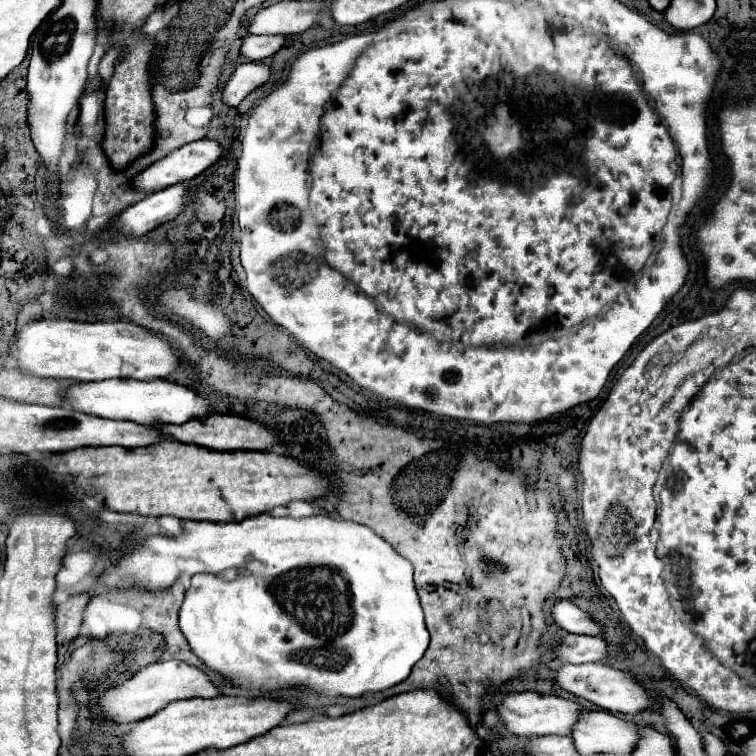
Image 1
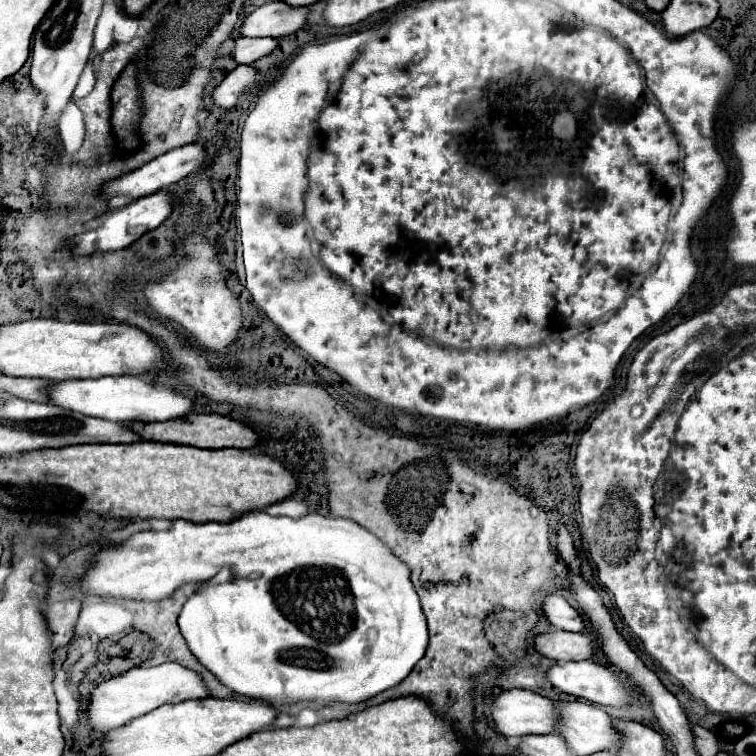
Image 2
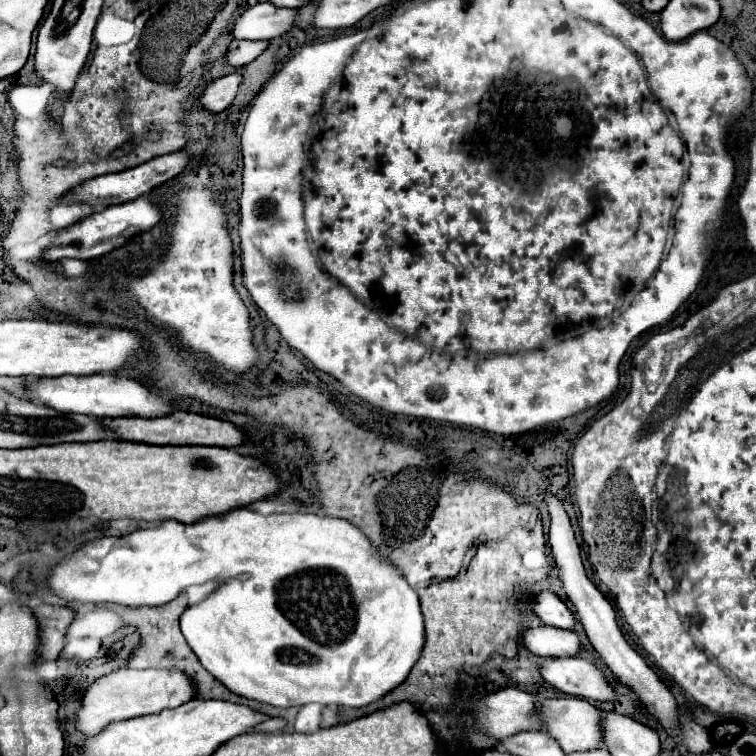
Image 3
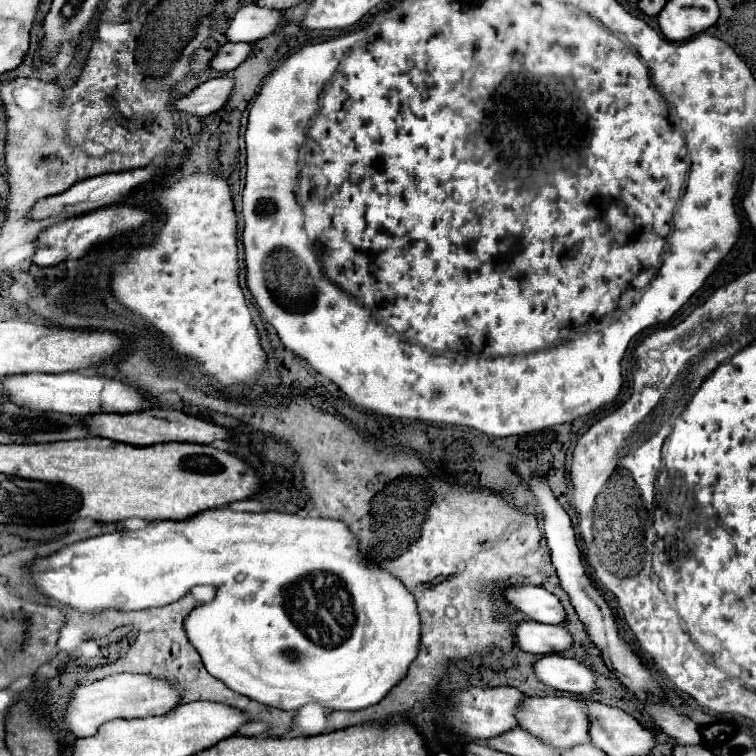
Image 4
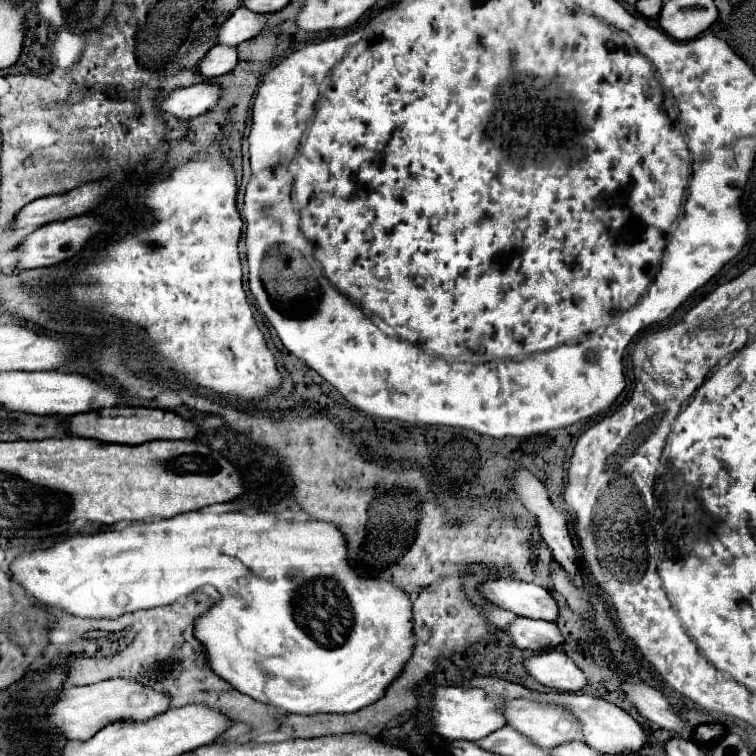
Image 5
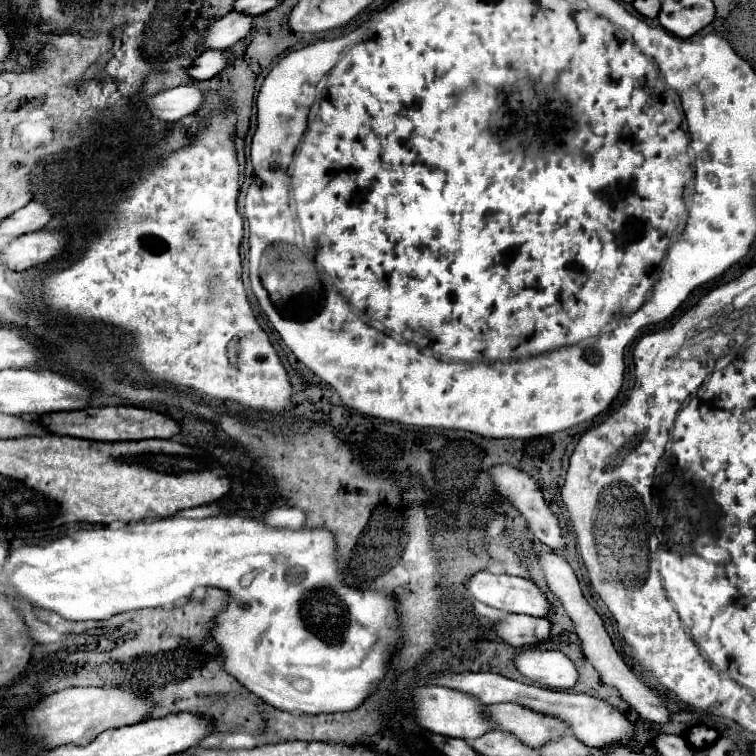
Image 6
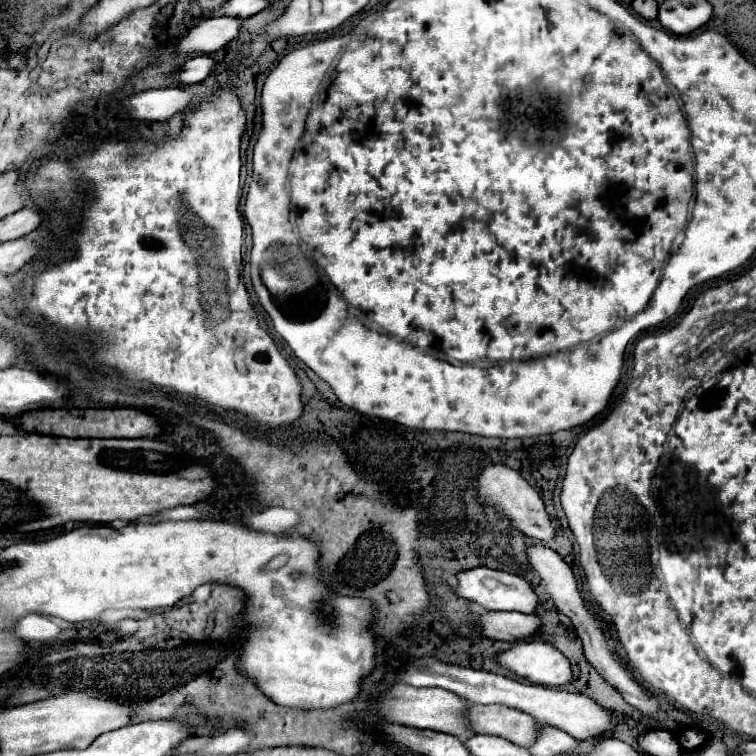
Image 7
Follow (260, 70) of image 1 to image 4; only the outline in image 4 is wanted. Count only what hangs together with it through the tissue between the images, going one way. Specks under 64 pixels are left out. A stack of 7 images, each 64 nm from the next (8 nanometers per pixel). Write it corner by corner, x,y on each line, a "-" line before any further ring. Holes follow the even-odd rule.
218,76
218,78
212,78
200,86
196,86
186,96
176,98
172,104
174,104
176,112
208,116
208,114
214,114
216,110
220,110
220,106
224,106
230,92
232,92
232,78

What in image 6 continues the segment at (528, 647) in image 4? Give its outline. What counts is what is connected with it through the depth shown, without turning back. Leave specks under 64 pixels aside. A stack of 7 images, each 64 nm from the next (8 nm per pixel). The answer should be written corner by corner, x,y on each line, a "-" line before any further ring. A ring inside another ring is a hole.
508,614
504,620
494,622
492,630
500,640
522,648
546,640
550,636
550,622
526,614

